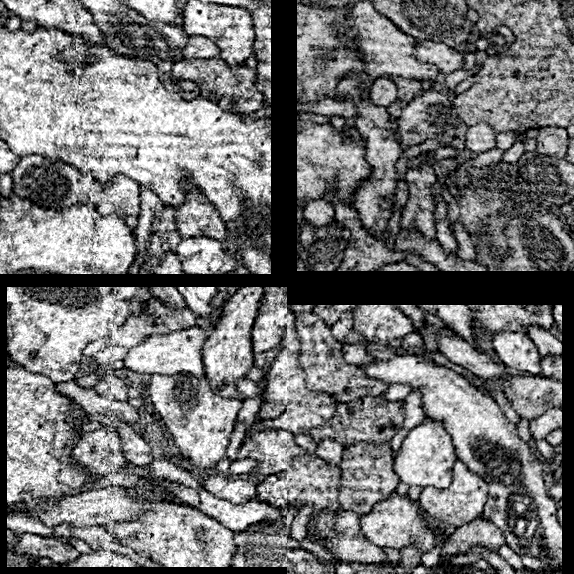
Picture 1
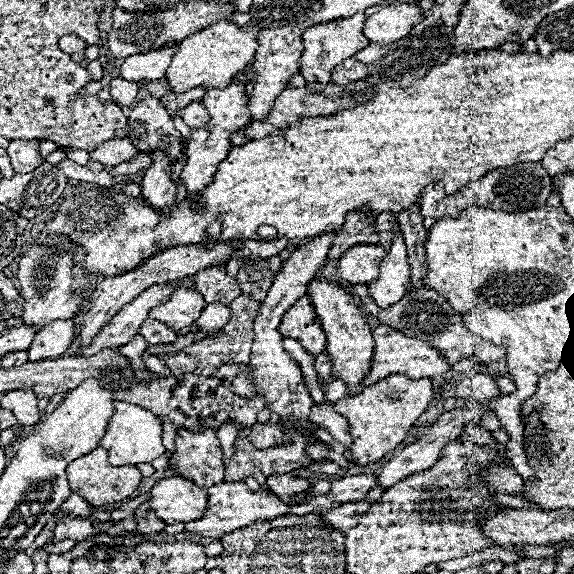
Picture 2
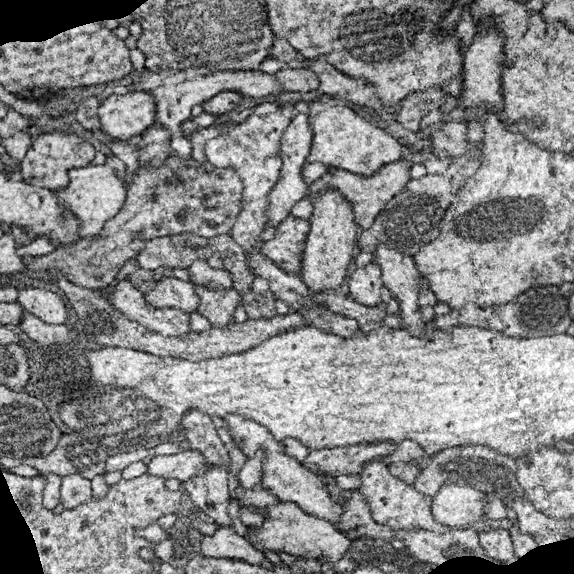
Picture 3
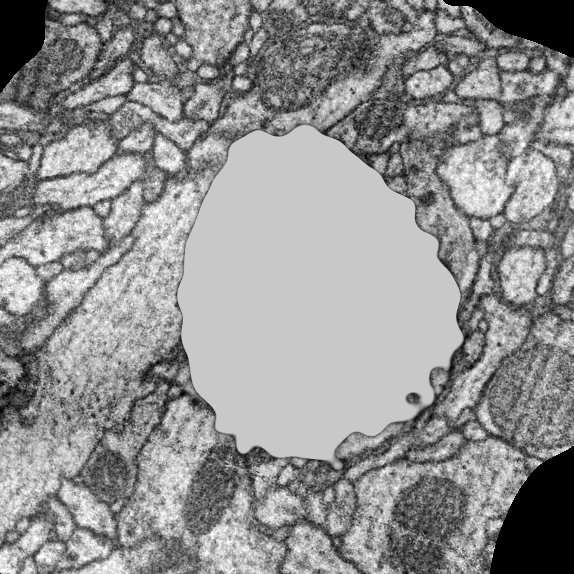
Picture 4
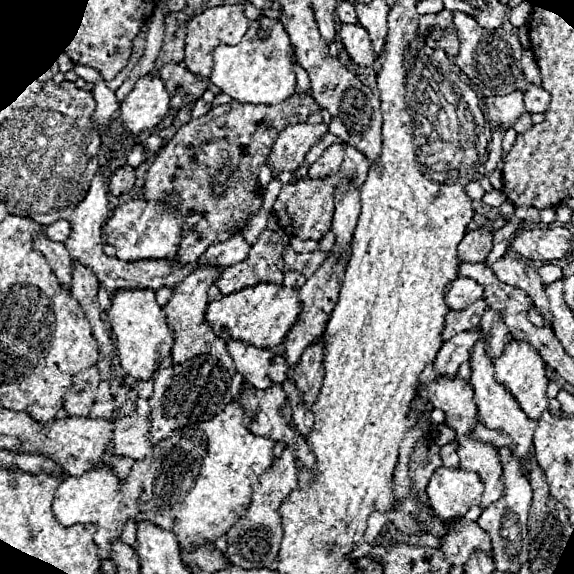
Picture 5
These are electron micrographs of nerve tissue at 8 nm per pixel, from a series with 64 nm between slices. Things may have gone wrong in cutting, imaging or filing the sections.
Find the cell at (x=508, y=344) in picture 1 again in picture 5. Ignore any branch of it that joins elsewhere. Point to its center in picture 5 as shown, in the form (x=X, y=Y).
(x=357, y=43)

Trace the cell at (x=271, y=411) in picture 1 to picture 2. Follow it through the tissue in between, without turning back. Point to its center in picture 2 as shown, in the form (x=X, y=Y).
(x=322, y=415)

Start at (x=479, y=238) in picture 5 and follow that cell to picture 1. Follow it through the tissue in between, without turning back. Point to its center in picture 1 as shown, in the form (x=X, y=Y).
(x=479, y=138)

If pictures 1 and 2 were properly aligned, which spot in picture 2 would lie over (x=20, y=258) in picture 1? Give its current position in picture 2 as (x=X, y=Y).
(x=545, y=259)

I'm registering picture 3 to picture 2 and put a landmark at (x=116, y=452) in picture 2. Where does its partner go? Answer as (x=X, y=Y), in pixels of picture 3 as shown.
(x=76, y=180)

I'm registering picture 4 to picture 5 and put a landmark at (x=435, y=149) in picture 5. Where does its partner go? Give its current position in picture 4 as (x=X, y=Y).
(x=300, y=84)

